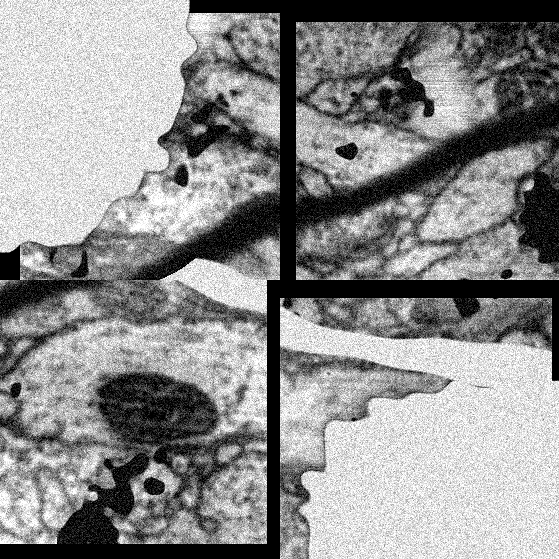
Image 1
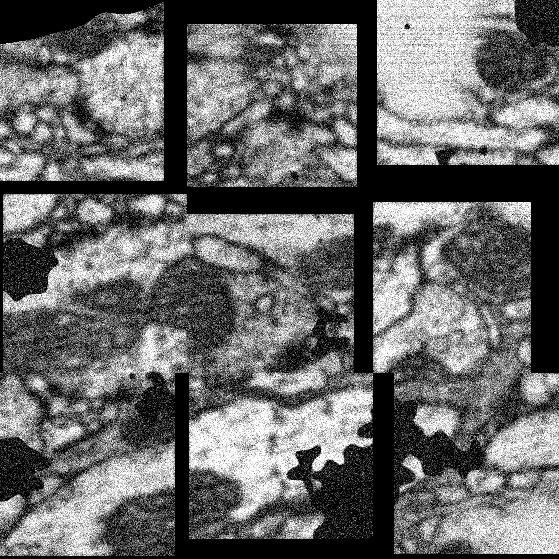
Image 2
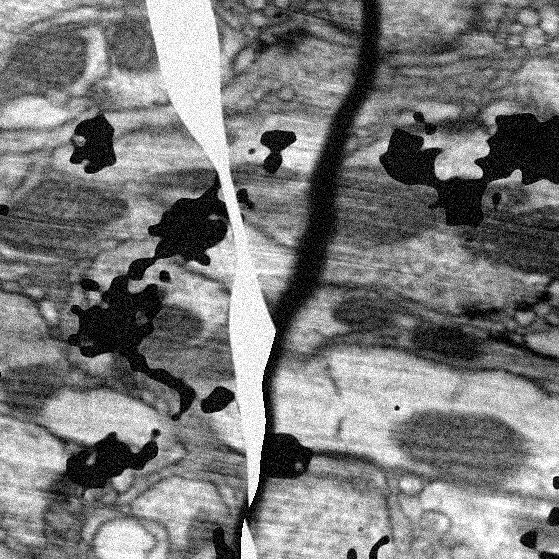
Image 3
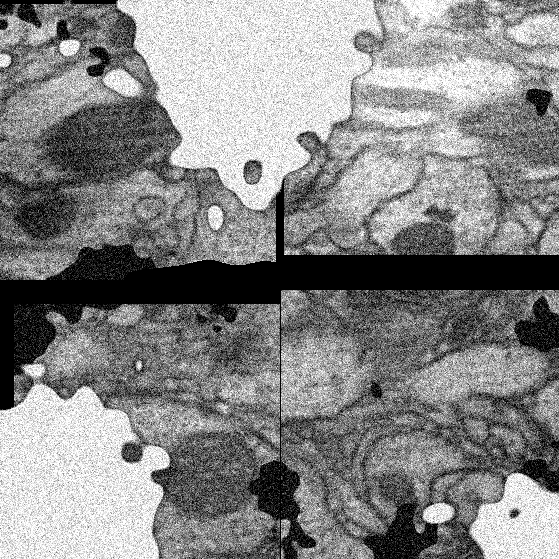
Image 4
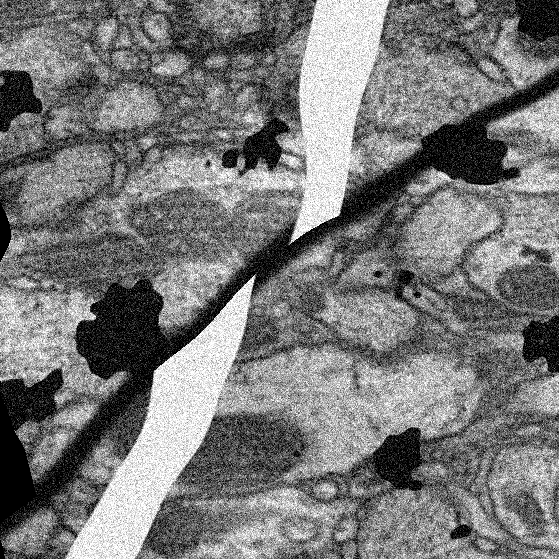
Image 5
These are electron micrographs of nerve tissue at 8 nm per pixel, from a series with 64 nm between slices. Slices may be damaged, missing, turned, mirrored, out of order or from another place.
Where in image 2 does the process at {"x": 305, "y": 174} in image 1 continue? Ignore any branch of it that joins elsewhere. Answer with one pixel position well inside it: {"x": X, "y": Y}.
{"x": 209, "y": 250}

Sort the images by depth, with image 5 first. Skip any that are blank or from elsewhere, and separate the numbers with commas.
5, 4, 3, 2, 1

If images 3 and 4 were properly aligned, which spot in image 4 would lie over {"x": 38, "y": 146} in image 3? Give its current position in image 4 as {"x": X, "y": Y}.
{"x": 530, "y": 62}

